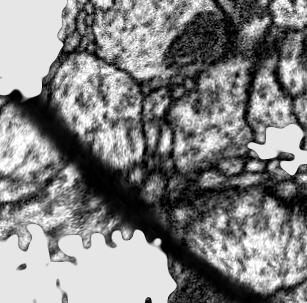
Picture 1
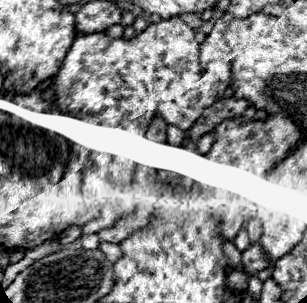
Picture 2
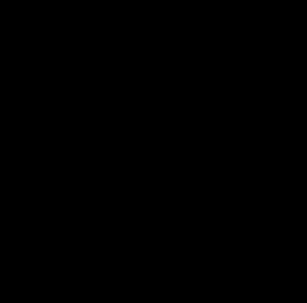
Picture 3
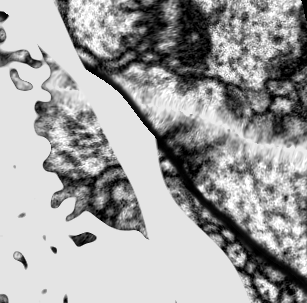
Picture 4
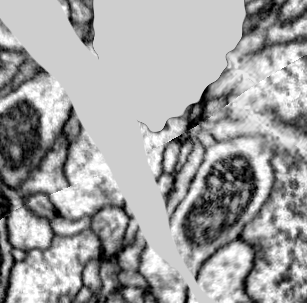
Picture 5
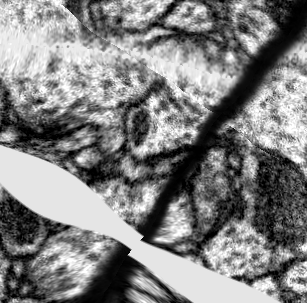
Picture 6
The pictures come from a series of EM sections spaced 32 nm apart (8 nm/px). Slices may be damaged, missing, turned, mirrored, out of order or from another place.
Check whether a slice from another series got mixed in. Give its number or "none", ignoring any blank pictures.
5

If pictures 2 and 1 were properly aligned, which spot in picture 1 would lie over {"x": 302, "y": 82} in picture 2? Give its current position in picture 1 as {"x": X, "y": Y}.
{"x": 196, "y": 30}

